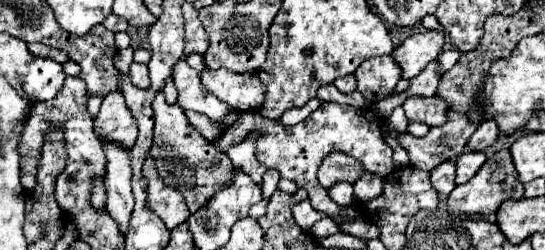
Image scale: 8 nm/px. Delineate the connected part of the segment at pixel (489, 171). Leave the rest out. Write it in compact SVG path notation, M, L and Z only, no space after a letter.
M501 149L495 153L497 157L491 157L479 171L477 175L465 183L465 185L457 185L453 189L453 193L449 195L449 209L453 213L469 213L469 215L483 215L483 217L491 217L497 213L499 205L507 199L523 199L523 183L517 179L517 169L513 165L513 157L509 153L509 149Z

